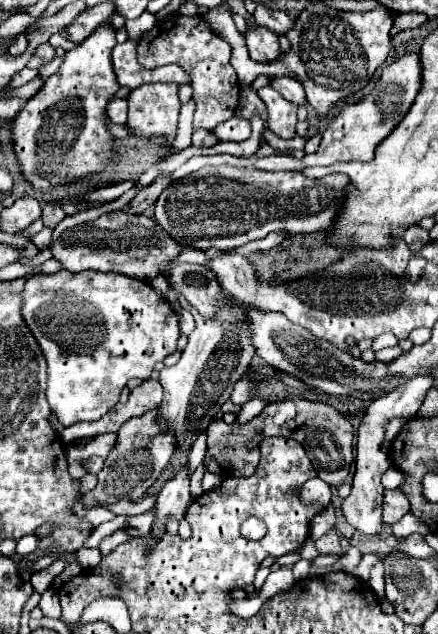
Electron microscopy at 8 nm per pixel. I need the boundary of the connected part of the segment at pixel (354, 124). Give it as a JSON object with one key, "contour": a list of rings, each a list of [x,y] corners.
{"contour":[[[406,53],[392,63],[386,63],[374,89],[358,103],[344,103],[328,121],[316,152],[303,158],[307,167],[329,166],[336,161],[372,161],[376,147],[400,125],[400,119],[410,111],[414,97],[420,93],[420,55]]]}

